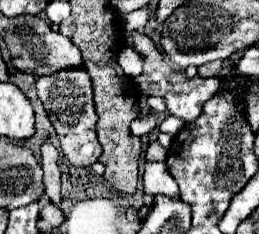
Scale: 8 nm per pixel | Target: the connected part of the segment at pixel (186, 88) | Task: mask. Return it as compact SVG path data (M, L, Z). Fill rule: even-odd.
M129 32L125 34L125 42L135 50L135 52L141 52L141 58L143 58L143 72L135 78L135 88L139 94L145 94L145 96L163 96L167 100L167 112L181 118L185 124L191 124L199 118L201 114L201 108L203 104L217 94L219 90L219 80L217 78L201 78L201 76L195 76L195 78L187 78L183 72L177 72L173 66L169 66L161 52L157 50L155 42L143 34L143 32Z

